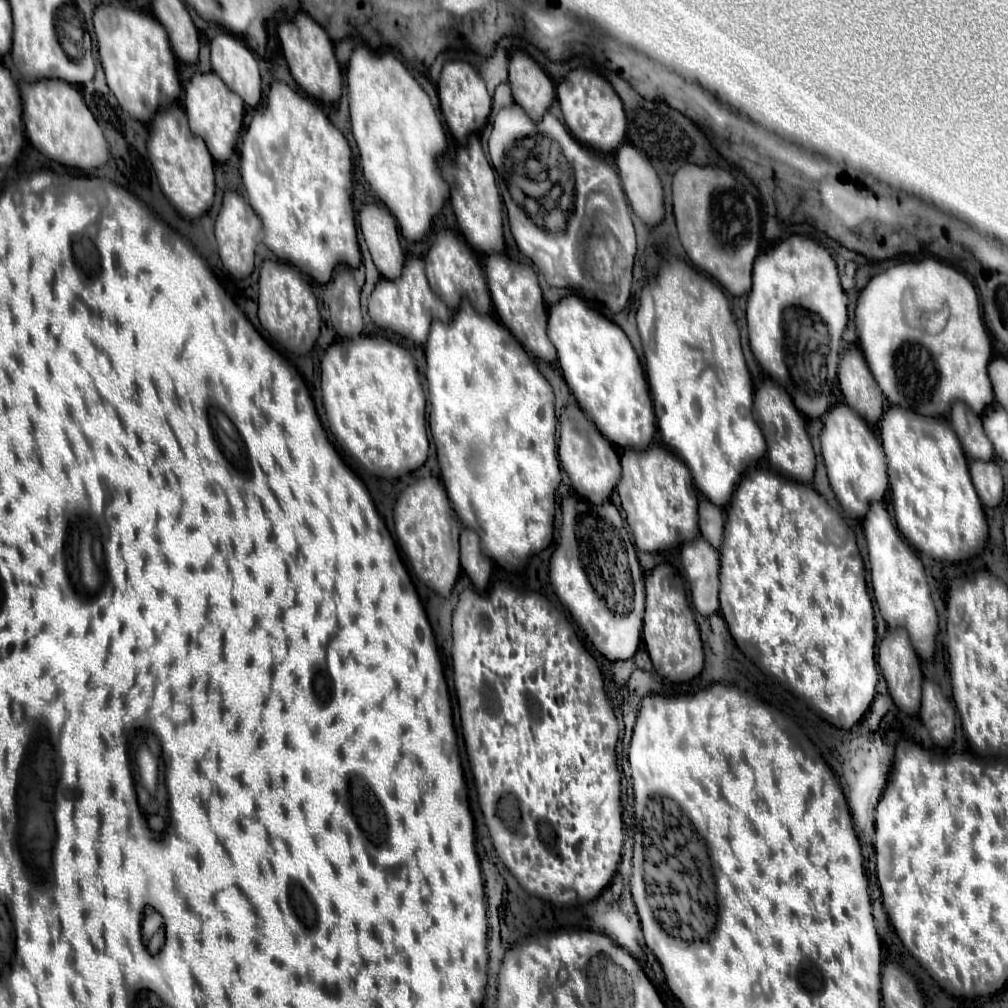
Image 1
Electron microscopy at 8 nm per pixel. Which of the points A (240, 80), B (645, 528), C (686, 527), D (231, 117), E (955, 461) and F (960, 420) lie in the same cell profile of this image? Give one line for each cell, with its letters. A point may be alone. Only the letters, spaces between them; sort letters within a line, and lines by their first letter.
A
B C
D
E
F

